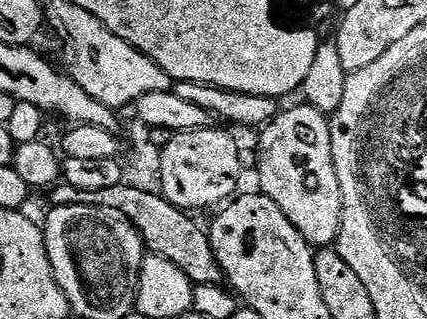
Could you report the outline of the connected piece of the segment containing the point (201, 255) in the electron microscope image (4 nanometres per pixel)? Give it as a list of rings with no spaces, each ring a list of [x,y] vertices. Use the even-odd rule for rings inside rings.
[[[60,183],[54,186],[49,193],[50,204],[53,207],[97,206],[115,210],[125,215],[139,232],[146,250],[156,257],[169,259],[185,275],[192,284],[209,285],[218,284],[222,280],[222,273],[215,261],[208,232],[203,230],[190,218],[188,212],[176,208],[169,203],[162,194],[139,191],[127,184],[119,184],[109,189],[81,190],[69,184]]]

